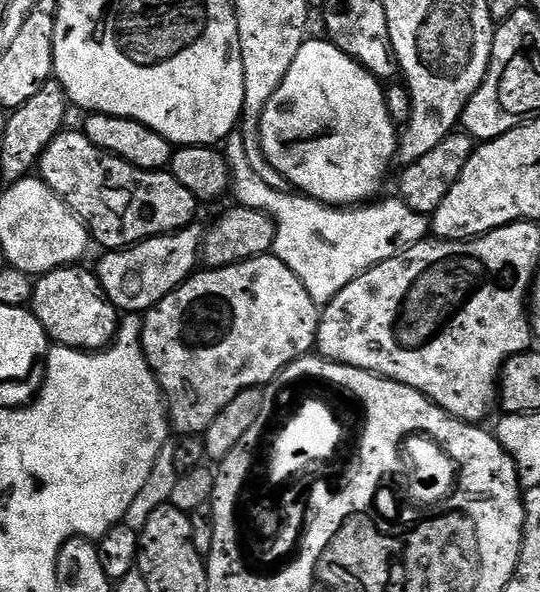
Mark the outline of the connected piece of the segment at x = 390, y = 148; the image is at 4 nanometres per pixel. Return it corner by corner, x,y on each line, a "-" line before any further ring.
306,38
299,49
283,85
275,89
261,118
259,142
267,161
298,192
330,205
361,205
372,200
381,187
389,166
394,166
399,142
399,127
385,104
382,80
376,79
363,65
343,53
328,38

